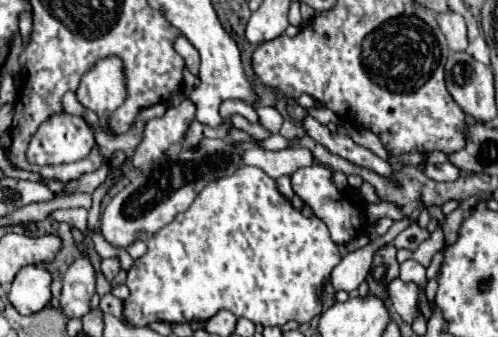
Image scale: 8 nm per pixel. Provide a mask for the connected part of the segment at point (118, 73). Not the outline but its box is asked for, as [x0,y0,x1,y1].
[78,56,126,132]

